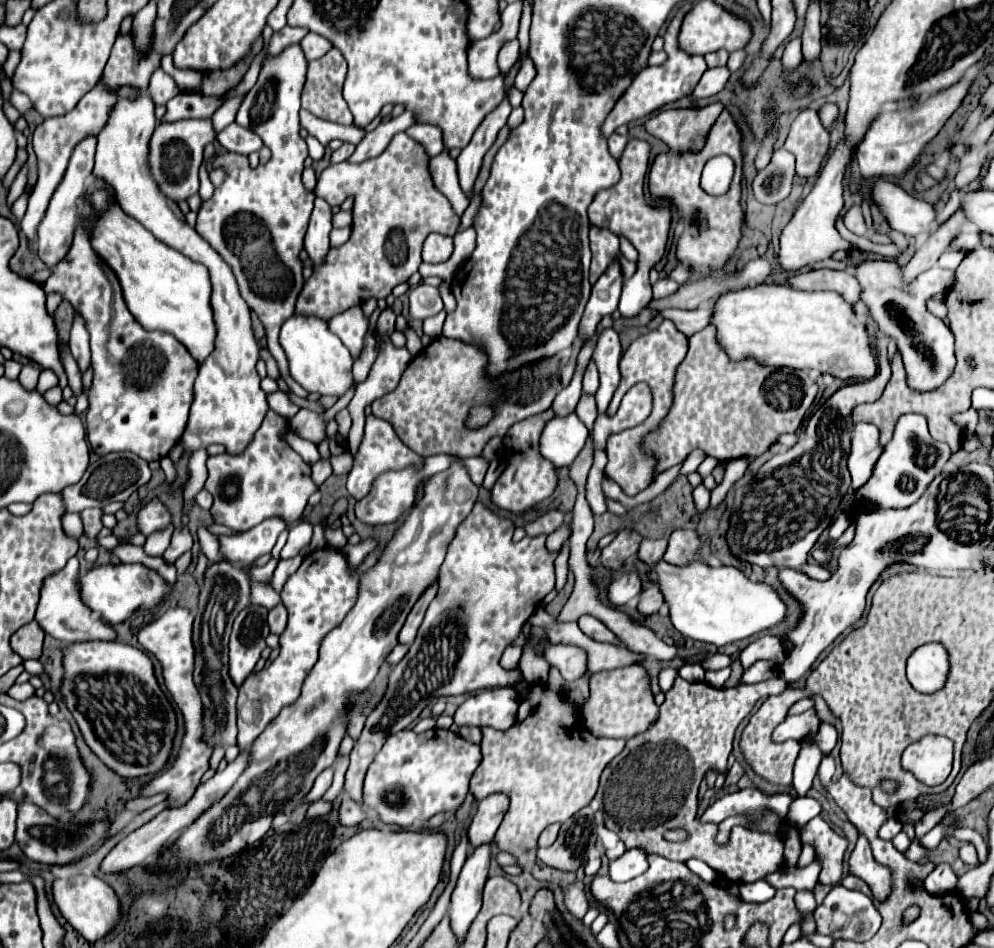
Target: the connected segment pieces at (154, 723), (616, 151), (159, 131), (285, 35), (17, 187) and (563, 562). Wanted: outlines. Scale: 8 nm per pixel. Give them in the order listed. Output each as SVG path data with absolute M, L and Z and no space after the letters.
M82 641L62 647L62 667L64 675L58 695L74 715L86 745L98 755L98 759L122 777L138 777L160 771L172 751L176 715L158 687L148 655L120 641Z
M612 133L612 135L608 137L608 151L610 151L610 155L614 155L614 157L618 159L618 155L624 151L626 143L628 143L628 137L622 137L622 135L618 135L618 133Z
M186 119L176 123L160 123L150 139L150 169L162 193L170 199L188 199L198 193L198 169L202 165L202 153L208 143L216 139L212 119Z
M286 25L282 31L278 31L278 33L272 35L264 59L268 59L268 57L276 57L276 55L280 55L286 47L300 43L302 37L304 37L306 33L308 33L306 29L296 29L296 27L288 27L288 25Z
M26 167L20 171L20 175L14 179L14 183L12 183L10 191L8 191L8 197L6 197L8 207L12 207L14 201L24 193L24 185L26 185Z
M562 545L560 555L556 559L556 591L560 591L564 587L564 583L566 583L566 575L568 575L568 555L570 555L568 545Z

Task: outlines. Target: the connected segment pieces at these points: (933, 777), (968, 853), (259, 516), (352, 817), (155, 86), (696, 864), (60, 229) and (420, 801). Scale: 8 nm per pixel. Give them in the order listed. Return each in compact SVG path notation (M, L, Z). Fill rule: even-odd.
M926 735L904 749L902 767L928 786L939 785L952 770L953 749L953 742L947 737Z
M964 843L960 847L960 859L966 863L966 865L976 865L978 863L978 857L976 857L976 849L972 843Z
M268 411L246 451L240 455L222 453L208 457L208 479L204 489L214 497L214 505L210 509L214 523L228 525L236 531L246 531L270 515L278 515L286 523L302 517L308 497L318 487L310 479L310 465L304 463L304 459L284 441L286 431L288 419Z
M344 799L340 805L340 823L342 825L358 825L364 819L364 811L362 811L362 803L354 801L354 799Z
M158 69L152 79L150 79L150 87L148 87L148 95L152 97L154 105L166 105L172 97L176 97L180 93L176 81L166 75L162 69Z
M690 859L690 861L686 861L686 865L702 879L702 881L710 881L710 883L714 883L716 881L716 871L714 869L710 869L704 861L696 861L696 859Z
M96 137L84 139L82 143L78 143L78 147L72 153L70 165L64 173L62 183L58 185L58 189L54 191L50 205L46 209L44 219L38 225L38 257L52 269L56 263L60 263L72 245L72 237L74 237L74 229L76 229L76 205L78 199L82 197L82 193L86 191L88 179L92 175L92 167L94 167L94 147L96 147Z
M434 727L424 733L414 733L412 729L402 729L386 739L370 763L364 779L362 801L374 809L384 823L418 829L436 813L454 813L462 807L468 795L468 781L480 761L480 747L452 731ZM390 791L398 795L398 803L386 801L386 793Z

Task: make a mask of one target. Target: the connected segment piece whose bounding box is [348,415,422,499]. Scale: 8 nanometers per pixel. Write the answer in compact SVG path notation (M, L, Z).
M368 415L366 417L366 429L364 429L364 437L360 441L360 447L358 447L358 453L354 455L354 464L350 475L348 475L348 493L354 497L354 499L362 499L368 495L370 487L372 487L372 481L376 479L378 473L384 473L384 471L398 471L398 469L404 469L408 465L416 465L420 467L422 465L422 457L416 455L410 447L406 447L398 435L394 433L394 429L390 427L388 421L384 419L378 419L374 415Z

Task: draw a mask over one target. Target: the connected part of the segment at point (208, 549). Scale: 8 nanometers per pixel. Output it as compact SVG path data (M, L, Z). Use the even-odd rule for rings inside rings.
M200 527L200 529L198 529L198 537L200 537L202 551L208 553L208 563L220 563L220 561L226 561L226 557L220 553L220 541L218 541L218 535L212 535L208 529Z

